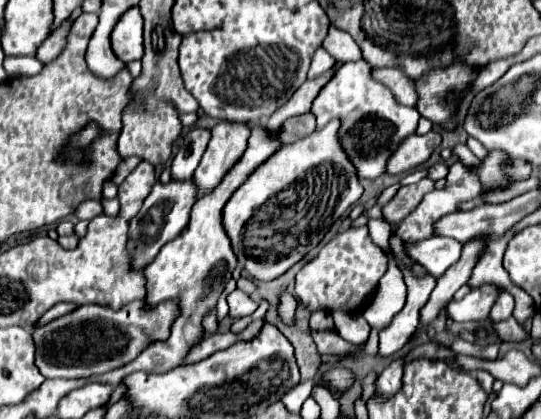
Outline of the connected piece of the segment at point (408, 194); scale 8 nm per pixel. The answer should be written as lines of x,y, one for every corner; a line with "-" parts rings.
422,179
414,185
400,187
397,194
382,208
384,219
391,224
399,224
432,189
434,189
434,181
430,179

